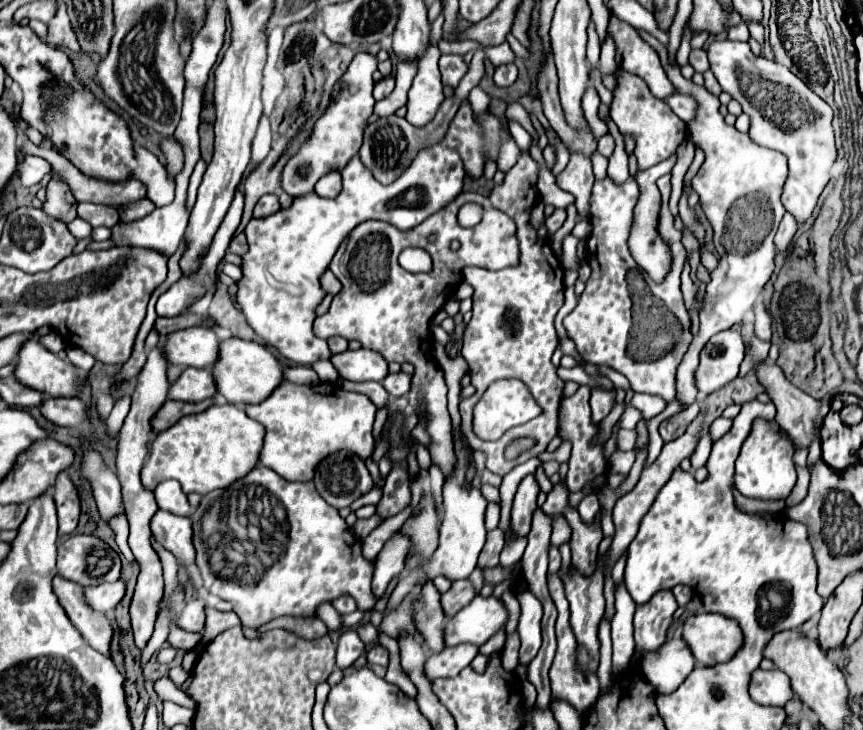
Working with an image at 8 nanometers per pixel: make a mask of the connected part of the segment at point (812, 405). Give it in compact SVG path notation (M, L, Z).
M764 360L764 362L754 364L752 370L754 370L758 382L764 386L764 392L770 396L770 402L776 406L776 418L774 420L778 422L778 426L788 432L788 438L796 444L796 448L810 446L812 438L816 434L820 434L822 420L824 420L824 416L820 414L820 402L814 400L812 396L808 396L806 392L802 392L800 388L796 388L794 384L790 384L786 380L784 372L776 364L768 364Z

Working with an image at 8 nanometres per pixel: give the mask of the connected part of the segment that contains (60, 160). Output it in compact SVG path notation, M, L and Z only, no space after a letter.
M22 138L18 144L18 154L36 154L47 160L53 170L59 171L66 179L77 202L103 203L118 208L146 196L146 184L140 180L112 184L84 176L63 156L53 150L34 146L28 138Z

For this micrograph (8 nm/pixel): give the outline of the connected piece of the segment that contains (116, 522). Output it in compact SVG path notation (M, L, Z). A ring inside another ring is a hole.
M126 515L117 516L108 522L110 528L115 533L115 541L120 552L129 561L135 561L135 557L129 548L127 539L129 535L129 524Z

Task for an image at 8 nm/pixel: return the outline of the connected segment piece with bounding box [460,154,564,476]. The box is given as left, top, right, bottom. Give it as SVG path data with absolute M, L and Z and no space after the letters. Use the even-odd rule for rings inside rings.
M520 154L514 168L506 174L504 184L496 186L490 194L490 202L500 212L506 212L516 224L516 236L518 236L518 248L520 248L520 262L516 268L506 270L476 270L466 268L462 270L464 282L468 282L474 288L474 306L472 306L472 320L468 322L464 330L464 346L462 356L466 358L470 366L470 378L476 388L476 394L460 402L460 414L462 414L462 434L466 436L468 444L486 454L486 468L490 472L496 472L498 476L508 474L514 466L526 462L532 456L538 456L546 450L548 442L558 432L558 406L564 398L564 380L556 374L556 366L552 364L552 354L558 346L558 336L554 328L554 316L564 304L564 270L560 260L550 250L548 242L538 238L536 230L530 228L530 208L532 202L536 204L540 200L538 188L538 164L530 158L530 154ZM532 188L532 200L526 200L528 190ZM498 378L520 378L530 392L534 394L536 402L544 408L544 414L526 422L524 426L506 430L500 440L494 444L480 444L478 436L472 432L472 408L480 400L480 396L486 392L486 388L498 380ZM516 438L536 438L536 446L528 452L522 452L516 460L504 458L504 448L516 440Z

